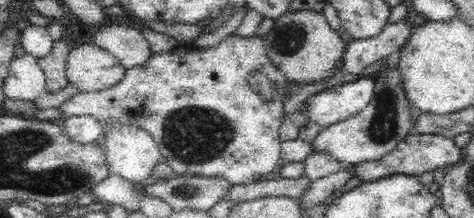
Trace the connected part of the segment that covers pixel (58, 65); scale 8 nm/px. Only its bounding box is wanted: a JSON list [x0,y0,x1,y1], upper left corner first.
[35,38,69,94]

